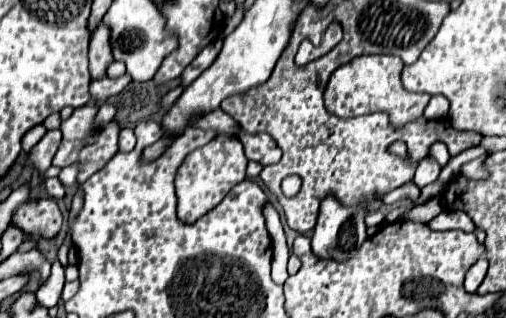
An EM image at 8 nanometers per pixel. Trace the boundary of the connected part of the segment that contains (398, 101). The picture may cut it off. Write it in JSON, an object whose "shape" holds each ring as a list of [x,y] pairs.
{"shape":[[[357,56],[333,72],[325,88],[325,108],[337,118],[353,118],[371,112],[385,112],[391,126],[401,128],[423,116],[429,94],[409,92],[401,84],[403,60],[397,56]]]}

